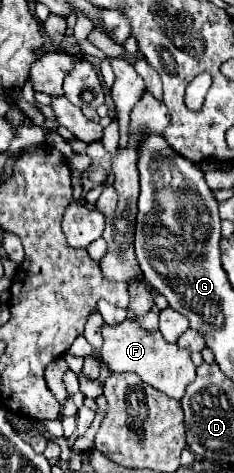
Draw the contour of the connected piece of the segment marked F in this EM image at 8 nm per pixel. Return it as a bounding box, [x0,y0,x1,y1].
[100,320,196,400]

